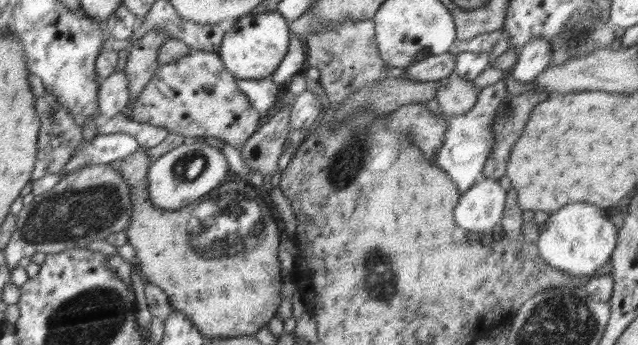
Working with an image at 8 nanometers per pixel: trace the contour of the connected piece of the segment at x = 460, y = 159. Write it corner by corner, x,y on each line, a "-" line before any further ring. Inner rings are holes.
500,79
495,84
481,89
475,106
461,116
446,116
442,114
440,109
437,112
433,112
434,115
443,117
446,120
447,130
443,146
430,161
451,177
461,194
469,190
472,184
484,177
484,165
487,159
489,159
495,144
492,129
494,116
506,95
509,95
509,93
507,92
505,81

